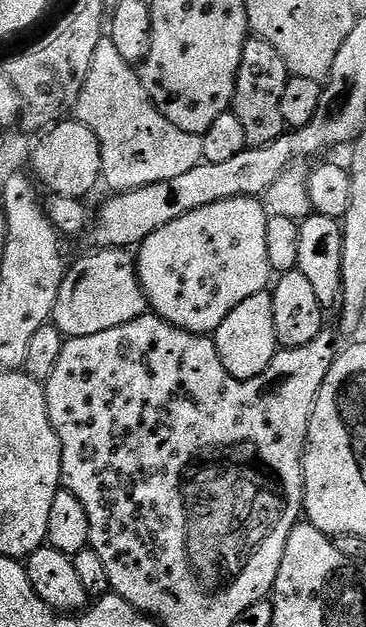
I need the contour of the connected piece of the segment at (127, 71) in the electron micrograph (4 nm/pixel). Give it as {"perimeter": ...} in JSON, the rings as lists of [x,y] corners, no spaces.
{"perimeter":[[[109,37],[102,39],[97,45],[97,53],[93,53],[93,65],[89,65],[85,85],[74,101],[73,115],[78,123],[88,127],[93,137],[97,137],[101,149],[101,179],[112,187],[112,192],[132,191],[157,181],[170,181],[173,177],[181,177],[181,173],[189,173],[189,169],[204,162],[202,138],[185,133],[185,129],[177,129],[177,125],[165,121],[165,117],[153,105],[149,93],[145,93],[138,70],[127,63],[121,53],[117,53]]]}

